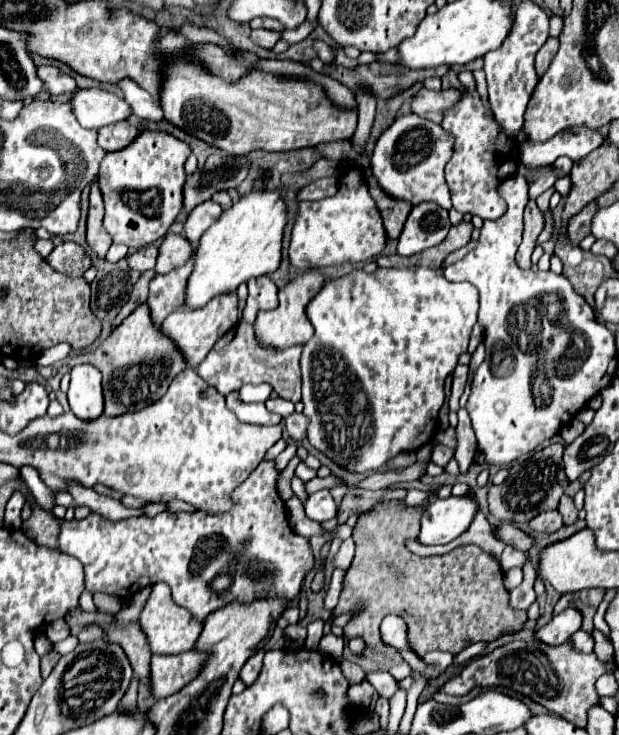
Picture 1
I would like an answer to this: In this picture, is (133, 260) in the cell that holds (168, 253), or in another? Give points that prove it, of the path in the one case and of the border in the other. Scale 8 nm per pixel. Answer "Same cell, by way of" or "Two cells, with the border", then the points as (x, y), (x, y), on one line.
Two cells, with the border (154, 270), (154, 267), (156, 266), (156, 259), (159, 249), (158, 243)

